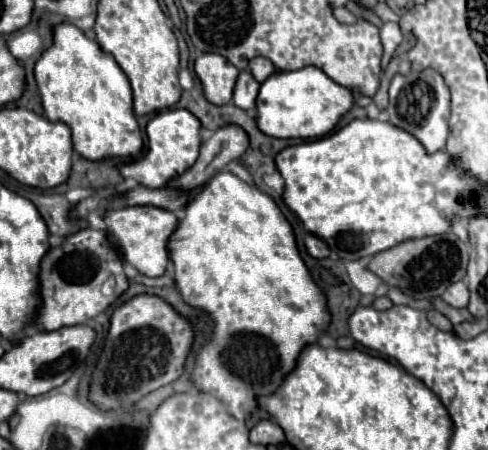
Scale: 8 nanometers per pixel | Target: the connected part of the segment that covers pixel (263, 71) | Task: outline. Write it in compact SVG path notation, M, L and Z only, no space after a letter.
M259 56L259 58L253 58L253 62L249 62L249 70L257 82L265 82L265 78L269 78L275 72L275 66L267 58Z

